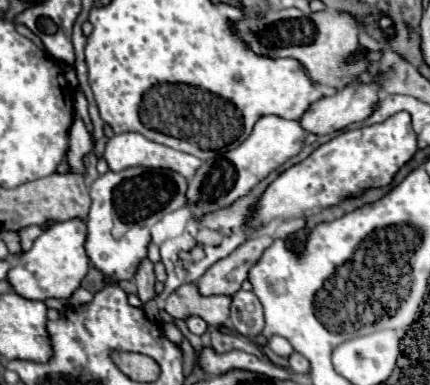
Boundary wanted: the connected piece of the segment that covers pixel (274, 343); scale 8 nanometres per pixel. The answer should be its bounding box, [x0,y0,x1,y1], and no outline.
[268,336,294,358]

